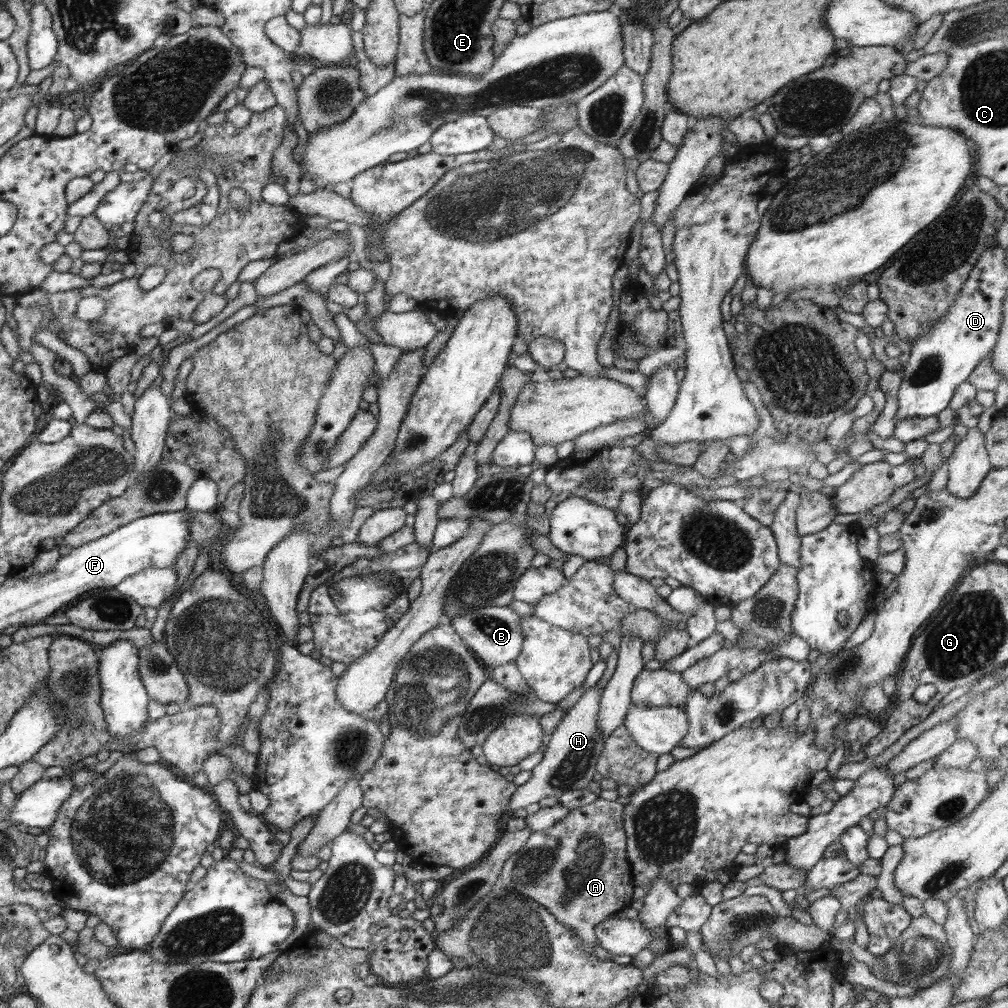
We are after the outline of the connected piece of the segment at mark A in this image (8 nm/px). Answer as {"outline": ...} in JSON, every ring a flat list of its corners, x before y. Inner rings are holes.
{"outline":[[598,797,590,804,572,809,550,828,533,832,524,847,505,860,498,880,498,884,507,892,517,892,527,896,550,911,560,924,575,932,581,946,589,952,593,952,597,941,594,926,633,902,632,894,634,894,635,884,626,850,627,837,623,827,623,806,618,801,608,801]]}

